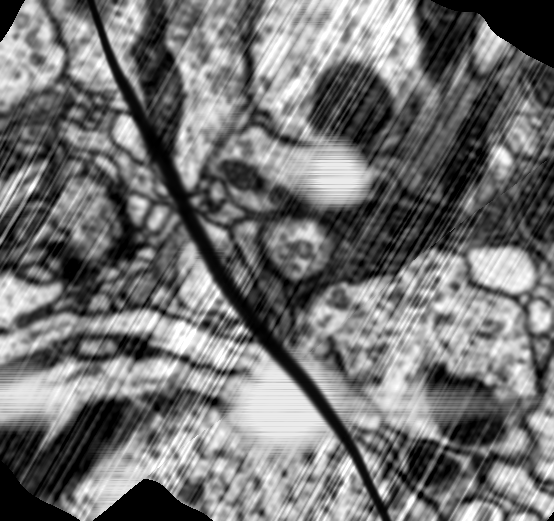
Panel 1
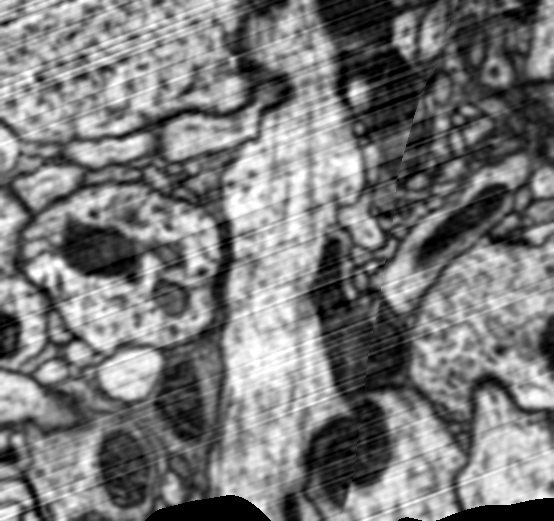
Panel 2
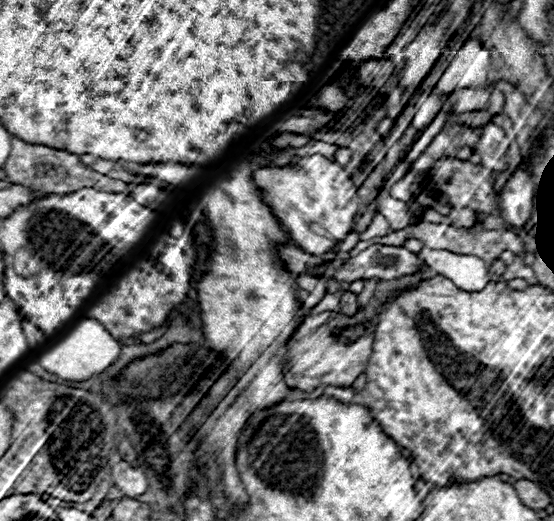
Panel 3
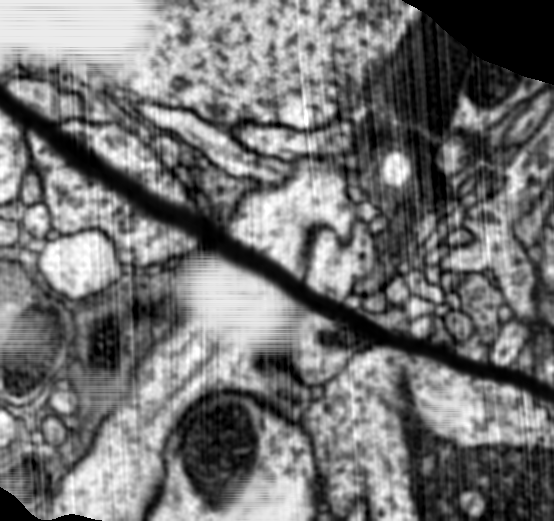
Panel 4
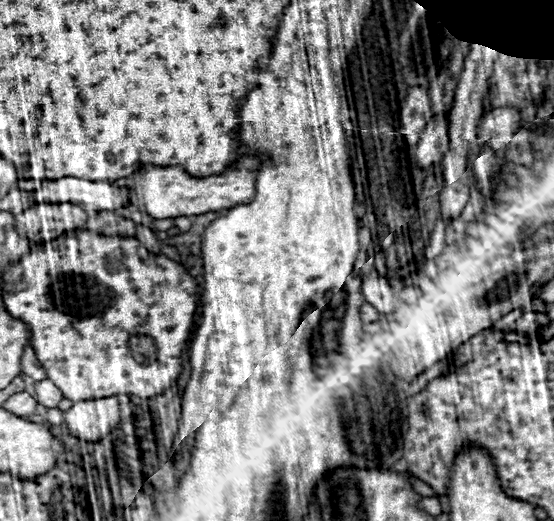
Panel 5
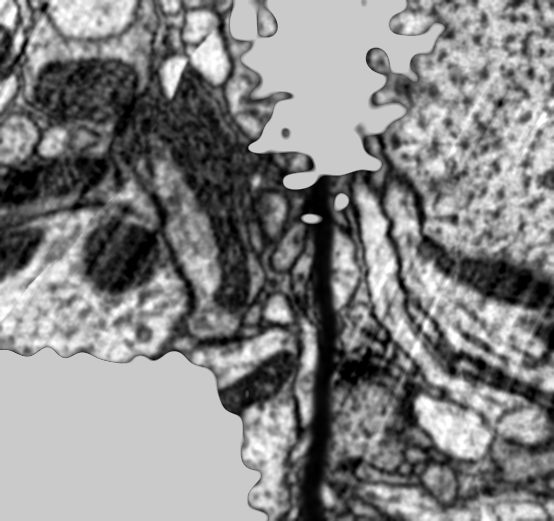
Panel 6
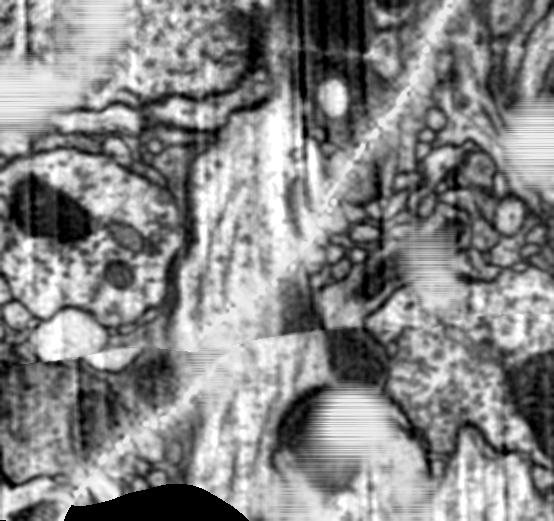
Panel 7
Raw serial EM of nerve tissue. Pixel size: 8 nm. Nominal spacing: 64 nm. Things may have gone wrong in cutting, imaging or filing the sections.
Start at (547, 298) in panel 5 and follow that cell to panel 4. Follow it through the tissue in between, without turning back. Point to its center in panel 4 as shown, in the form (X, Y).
(505, 350)

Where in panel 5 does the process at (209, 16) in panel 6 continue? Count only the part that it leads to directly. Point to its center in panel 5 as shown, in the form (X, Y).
(49, 395)

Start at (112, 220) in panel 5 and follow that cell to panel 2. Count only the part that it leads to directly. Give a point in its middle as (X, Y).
(111, 174)

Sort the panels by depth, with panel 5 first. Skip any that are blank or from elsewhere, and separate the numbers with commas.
5, 2, 7, 4, 3, 1, 6

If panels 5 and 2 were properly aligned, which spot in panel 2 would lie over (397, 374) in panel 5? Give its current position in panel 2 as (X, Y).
(396, 302)

